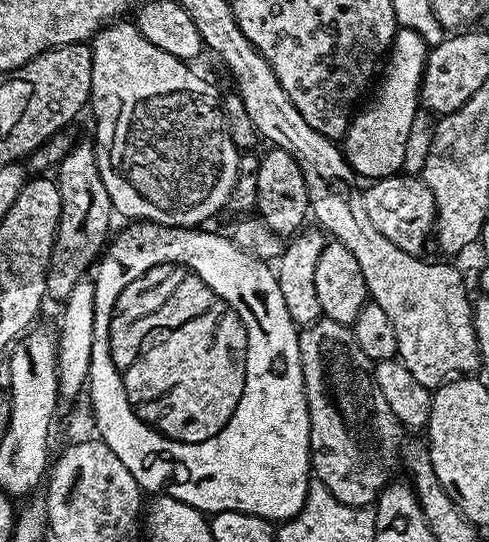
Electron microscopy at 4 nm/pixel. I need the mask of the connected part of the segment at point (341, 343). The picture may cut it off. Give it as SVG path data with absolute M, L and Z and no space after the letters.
M327 318L301 327L300 361L306 406L310 414L310 450L312 451L312 472L338 502L351 508L366 508L375 505L380 491L387 488L393 479L392 471L400 460L400 447L404 444L405 429L390 410L376 381L374 362L362 354L351 327Z

